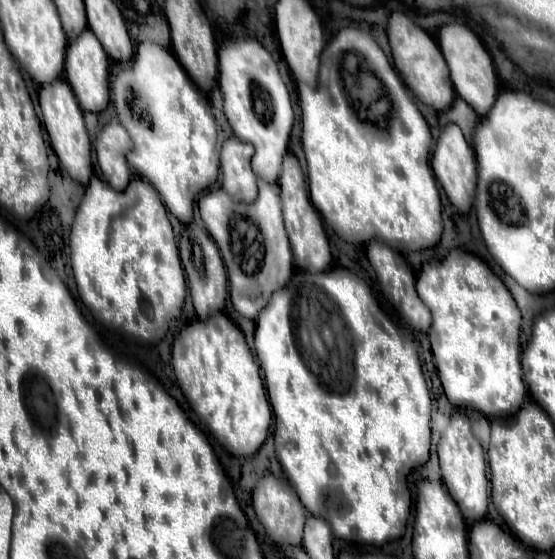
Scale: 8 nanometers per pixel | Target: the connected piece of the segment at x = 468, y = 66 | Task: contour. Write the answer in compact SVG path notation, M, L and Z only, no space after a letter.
M459 22L443 24L439 28L437 40L439 40L439 48L449 64L455 92L463 100L467 100L479 116L485 116L489 112L489 108L495 104L497 90L499 90L499 82L497 82L497 74L495 74L495 66L493 66L491 56L487 54L487 50L479 42L479 38L465 24L459 24Z

